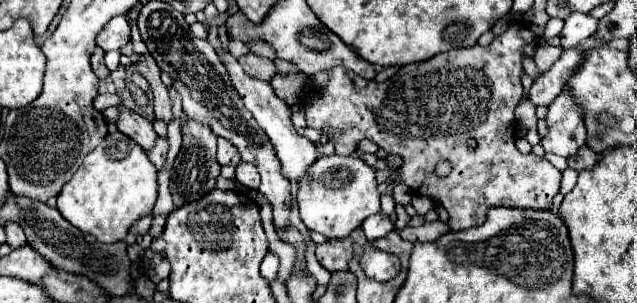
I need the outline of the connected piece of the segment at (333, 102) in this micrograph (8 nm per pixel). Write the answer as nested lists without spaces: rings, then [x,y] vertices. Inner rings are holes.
[[[511,27],[507,29],[503,35],[495,37],[491,45],[487,47],[481,47],[481,45],[473,45],[473,47],[467,47],[467,49],[457,49],[457,51],[449,51],[449,53],[441,53],[437,57],[431,57],[423,63],[411,63],[407,67],[401,67],[393,77],[389,77],[385,83],[375,83],[375,81],[367,81],[359,75],[355,75],[353,71],[349,69],[343,69],[343,67],[333,67],[329,69],[329,81],[325,85],[321,85],[319,89],[313,89],[307,97],[307,103],[305,103],[305,117],[307,117],[307,127],[313,127],[317,129],[323,137],[327,137],[327,141],[333,141],[335,143],[335,153],[337,155],[351,155],[357,147],[357,143],[365,137],[369,141],[373,141],[375,145],[379,145],[381,149],[385,149],[387,153],[395,153],[395,155],[401,155],[403,159],[403,165],[401,165],[401,179],[403,183],[413,189],[413,193],[417,195],[425,195],[437,203],[441,203],[447,213],[449,213],[449,227],[453,231],[459,231],[459,229],[467,229],[467,227],[473,227],[473,225],[481,225],[485,221],[485,213],[489,207],[521,207],[521,209],[549,209],[551,207],[551,201],[553,197],[557,195],[559,191],[559,185],[561,185],[561,171],[555,169],[549,161],[537,157],[537,155],[523,155],[517,151],[515,147],[515,117],[513,117],[513,111],[519,103],[519,99],[523,97],[523,85],[521,85],[521,75],[523,75],[523,59],[529,57],[529,55],[535,55],[535,49],[537,49],[537,37],[535,33],[529,29],[529,27]],[[473,137],[477,139],[477,147],[475,149],[469,149],[467,147],[467,139]],[[439,159],[447,159],[451,165],[453,165],[453,171],[451,175],[447,175],[445,179],[439,179],[433,169],[435,169],[435,163]]]

